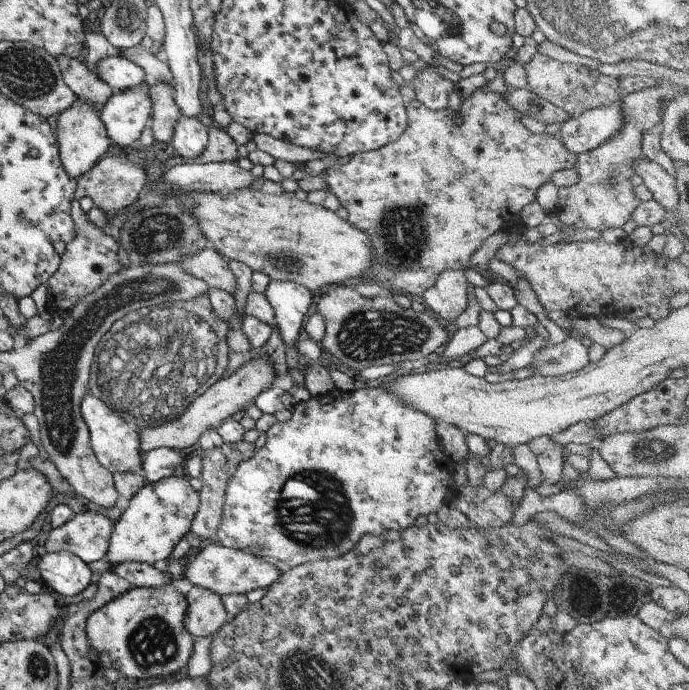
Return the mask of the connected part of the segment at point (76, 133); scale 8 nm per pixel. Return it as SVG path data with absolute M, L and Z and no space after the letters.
M76 98L72 106L57 116L57 132L54 136L58 158L68 178L79 179L79 176L88 172L99 161L103 153L108 149L113 149L103 124L99 121L98 114L99 111Z

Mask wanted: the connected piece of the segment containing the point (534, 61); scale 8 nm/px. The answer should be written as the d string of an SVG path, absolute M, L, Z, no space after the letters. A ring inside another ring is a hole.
M535 53L527 64L523 64L522 68L526 75L527 89L539 99L567 112L571 117L577 117L588 109L618 102L621 98L617 79L600 75L599 72L591 71L591 68L561 64L557 60L538 53Z

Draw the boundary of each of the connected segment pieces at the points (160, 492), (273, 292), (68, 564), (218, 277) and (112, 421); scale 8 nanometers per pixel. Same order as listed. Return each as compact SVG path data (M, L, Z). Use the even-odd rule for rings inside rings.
M166 477L155 483L145 484L127 503L122 504L122 514L112 526L106 551L110 566L122 561L138 561L153 565L156 561L166 560L175 545L190 530L192 519L199 505L198 492L195 492L185 478Z
M272 279L263 294L273 310L275 325L285 346L287 361L294 360L297 356L294 343L299 337L303 316L314 298L306 287L293 281Z
M68 551L46 553L37 563L41 580L53 593L75 596L90 584L88 565Z
M209 247L177 262L178 266L192 278L203 280L209 287L232 294L236 283L227 263L225 258L221 258L213 248Z
M89 392L80 401L80 414L88 429L88 438L91 451L109 473L125 473L133 466L140 466L141 452L139 449L138 433L133 425L123 418L119 418L113 410L110 410L101 400L92 396Z

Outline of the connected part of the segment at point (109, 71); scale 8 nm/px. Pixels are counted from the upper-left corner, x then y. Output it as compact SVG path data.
M121 55L103 58L97 62L96 74L113 92L138 88L145 82L143 70Z

